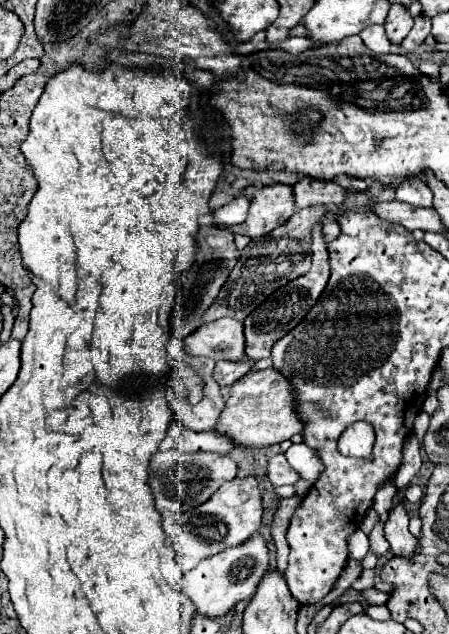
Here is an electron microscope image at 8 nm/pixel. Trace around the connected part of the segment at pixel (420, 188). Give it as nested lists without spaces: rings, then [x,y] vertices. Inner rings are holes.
[[[403,180],[403,184],[397,186],[397,200],[421,208],[431,208],[433,192],[423,180]]]

